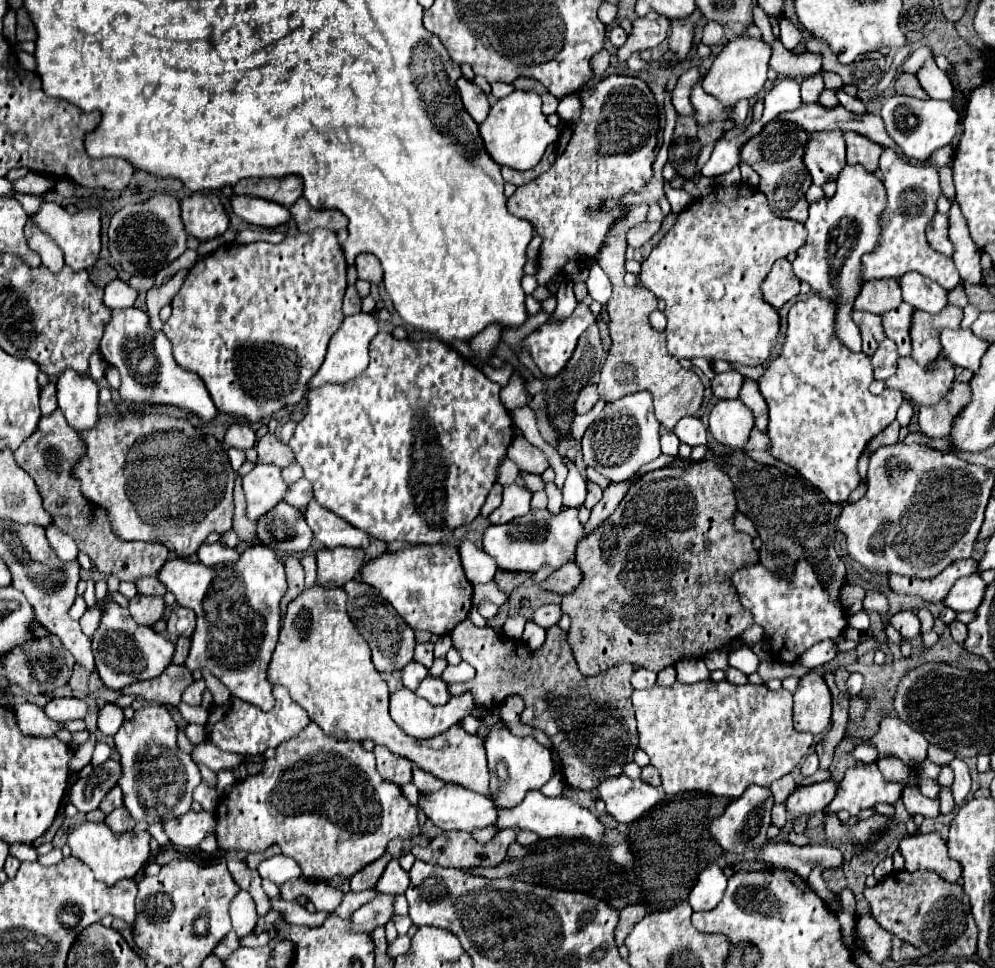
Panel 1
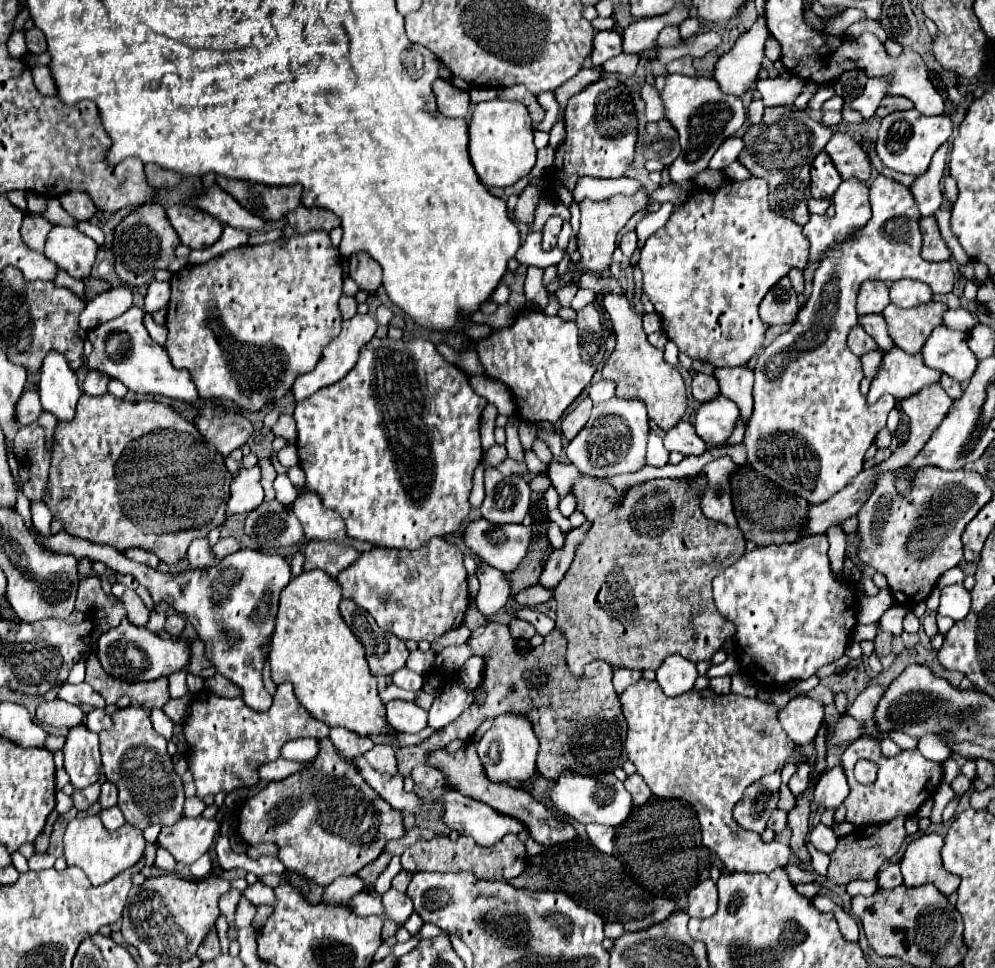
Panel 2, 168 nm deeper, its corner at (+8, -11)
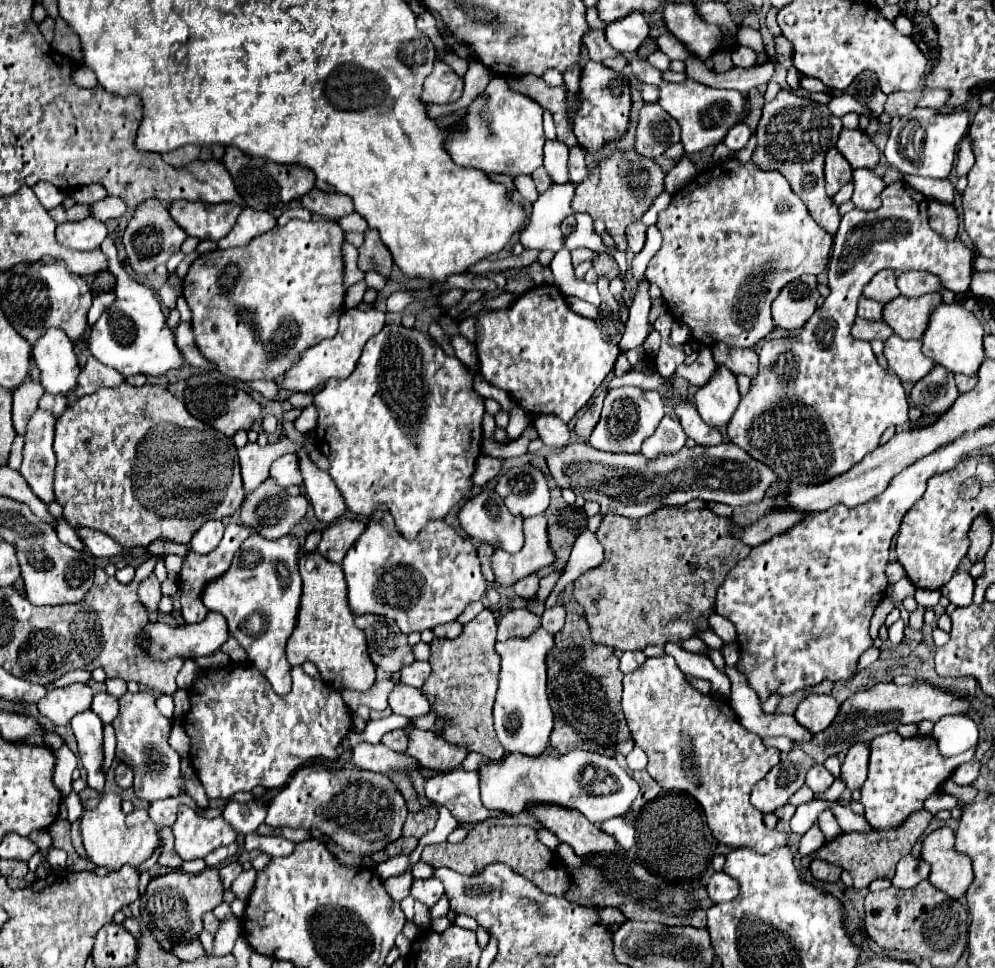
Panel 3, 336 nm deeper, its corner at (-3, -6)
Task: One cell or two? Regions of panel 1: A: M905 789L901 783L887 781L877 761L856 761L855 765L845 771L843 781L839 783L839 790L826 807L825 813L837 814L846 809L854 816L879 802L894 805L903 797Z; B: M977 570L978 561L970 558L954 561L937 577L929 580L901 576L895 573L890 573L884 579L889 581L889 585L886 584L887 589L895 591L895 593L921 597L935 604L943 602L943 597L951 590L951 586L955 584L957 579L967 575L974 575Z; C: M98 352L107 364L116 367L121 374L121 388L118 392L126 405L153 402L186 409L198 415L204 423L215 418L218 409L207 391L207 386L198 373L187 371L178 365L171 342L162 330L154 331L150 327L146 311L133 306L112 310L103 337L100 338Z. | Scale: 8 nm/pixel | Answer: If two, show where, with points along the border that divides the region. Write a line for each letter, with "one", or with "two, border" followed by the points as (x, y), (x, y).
A: one
B: one
C: one

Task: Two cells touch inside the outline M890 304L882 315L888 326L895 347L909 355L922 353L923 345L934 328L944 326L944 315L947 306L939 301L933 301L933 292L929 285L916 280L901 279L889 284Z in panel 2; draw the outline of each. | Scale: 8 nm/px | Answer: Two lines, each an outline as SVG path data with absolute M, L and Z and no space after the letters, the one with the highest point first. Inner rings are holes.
M901 279L889 284L890 303L902 309L917 308L933 301L929 285L916 280Z
M939 301L902 309L890 303L882 312L895 347L909 355L922 353L923 345L934 328L944 326L947 306Z

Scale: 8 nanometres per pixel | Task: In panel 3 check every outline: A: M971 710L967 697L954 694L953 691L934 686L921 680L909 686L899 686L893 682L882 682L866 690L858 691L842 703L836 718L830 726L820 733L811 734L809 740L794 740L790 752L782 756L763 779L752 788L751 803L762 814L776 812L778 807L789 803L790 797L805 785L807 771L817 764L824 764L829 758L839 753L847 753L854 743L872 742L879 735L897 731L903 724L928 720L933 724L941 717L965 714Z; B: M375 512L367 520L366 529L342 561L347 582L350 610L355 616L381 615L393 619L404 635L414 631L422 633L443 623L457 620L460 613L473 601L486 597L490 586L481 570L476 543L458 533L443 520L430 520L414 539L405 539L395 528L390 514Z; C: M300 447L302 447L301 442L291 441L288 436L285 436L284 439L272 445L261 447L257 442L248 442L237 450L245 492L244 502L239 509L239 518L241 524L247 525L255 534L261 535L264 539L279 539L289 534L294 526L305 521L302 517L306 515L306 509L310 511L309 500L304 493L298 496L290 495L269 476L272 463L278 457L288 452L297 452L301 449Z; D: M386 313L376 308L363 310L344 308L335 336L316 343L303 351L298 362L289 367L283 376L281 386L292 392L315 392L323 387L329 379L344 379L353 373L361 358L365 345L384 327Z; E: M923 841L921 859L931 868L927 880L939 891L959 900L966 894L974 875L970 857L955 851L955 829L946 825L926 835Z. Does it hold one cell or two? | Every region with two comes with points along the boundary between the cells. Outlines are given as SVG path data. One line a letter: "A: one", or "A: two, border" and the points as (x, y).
A: one
B: one
C: two, border (269, 476), (257, 486), (245, 494)
D: one
E: one

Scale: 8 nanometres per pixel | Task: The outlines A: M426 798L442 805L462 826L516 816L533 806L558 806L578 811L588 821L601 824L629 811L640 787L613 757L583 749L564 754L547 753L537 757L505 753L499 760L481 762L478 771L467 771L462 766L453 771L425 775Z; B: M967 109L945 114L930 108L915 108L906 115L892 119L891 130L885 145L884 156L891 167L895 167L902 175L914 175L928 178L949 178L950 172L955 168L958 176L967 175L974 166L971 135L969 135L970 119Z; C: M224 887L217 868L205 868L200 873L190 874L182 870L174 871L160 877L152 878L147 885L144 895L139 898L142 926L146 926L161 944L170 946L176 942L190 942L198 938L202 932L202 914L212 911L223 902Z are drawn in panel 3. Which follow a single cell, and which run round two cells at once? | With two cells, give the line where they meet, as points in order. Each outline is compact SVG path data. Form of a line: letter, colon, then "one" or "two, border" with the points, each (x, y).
A: two, border (478, 772), (481, 802), (490, 810), (498, 810), (504, 815)
B: two, border (967, 132), (957, 146), (956, 158), (954, 160), (955, 167)
C: one

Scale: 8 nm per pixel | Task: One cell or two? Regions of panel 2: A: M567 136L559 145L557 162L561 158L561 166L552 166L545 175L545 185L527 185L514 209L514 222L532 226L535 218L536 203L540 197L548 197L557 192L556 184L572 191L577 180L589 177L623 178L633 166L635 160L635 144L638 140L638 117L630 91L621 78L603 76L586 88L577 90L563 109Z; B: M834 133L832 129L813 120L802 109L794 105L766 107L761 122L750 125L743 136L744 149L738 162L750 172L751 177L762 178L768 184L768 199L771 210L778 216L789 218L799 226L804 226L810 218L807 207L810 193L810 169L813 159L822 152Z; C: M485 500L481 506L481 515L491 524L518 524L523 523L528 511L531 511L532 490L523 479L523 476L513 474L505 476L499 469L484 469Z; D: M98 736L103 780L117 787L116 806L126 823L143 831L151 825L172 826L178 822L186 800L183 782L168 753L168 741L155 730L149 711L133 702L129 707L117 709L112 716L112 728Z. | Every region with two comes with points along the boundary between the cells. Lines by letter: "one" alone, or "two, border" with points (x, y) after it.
A: one
B: one
C: one
D: one

